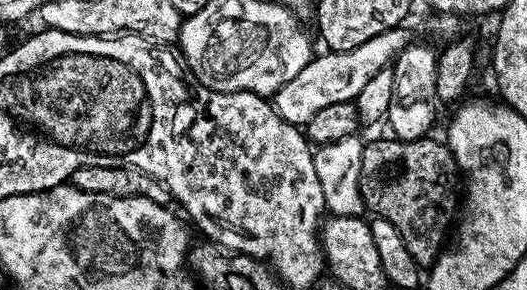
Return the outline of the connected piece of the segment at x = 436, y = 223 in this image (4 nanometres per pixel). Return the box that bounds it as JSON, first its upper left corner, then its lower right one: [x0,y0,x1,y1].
[361,135,461,267]

